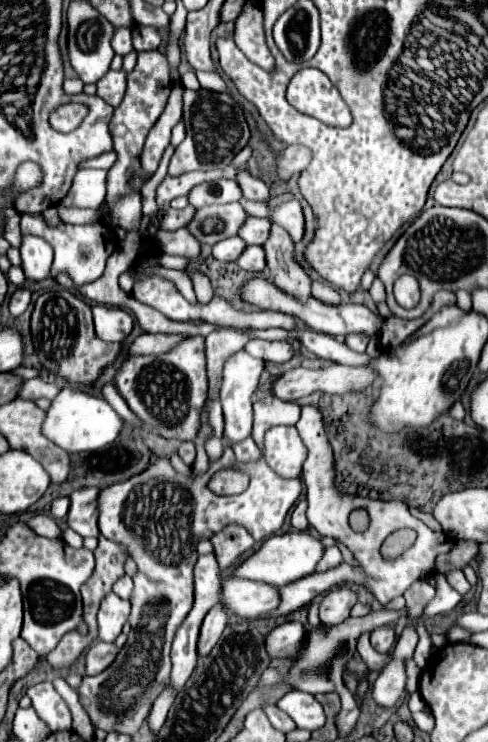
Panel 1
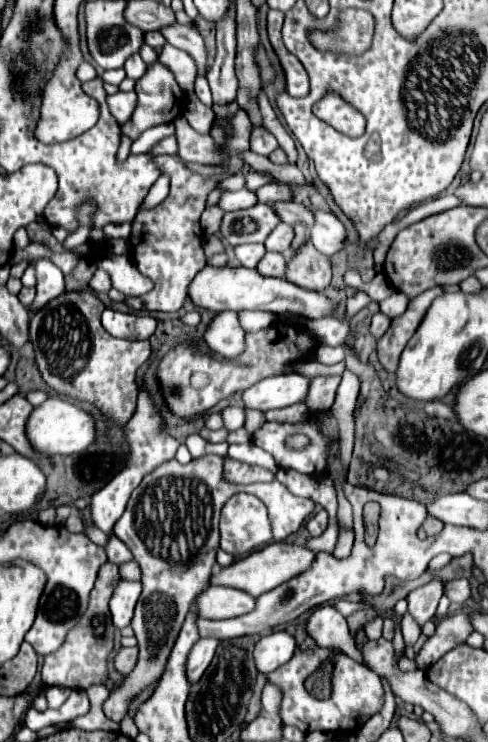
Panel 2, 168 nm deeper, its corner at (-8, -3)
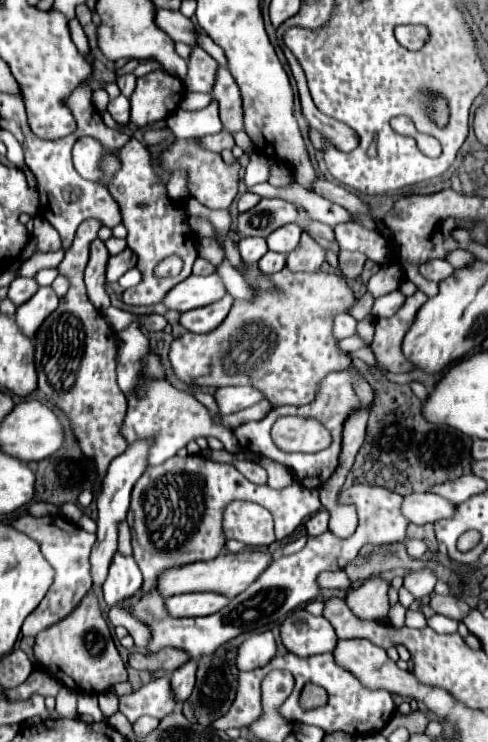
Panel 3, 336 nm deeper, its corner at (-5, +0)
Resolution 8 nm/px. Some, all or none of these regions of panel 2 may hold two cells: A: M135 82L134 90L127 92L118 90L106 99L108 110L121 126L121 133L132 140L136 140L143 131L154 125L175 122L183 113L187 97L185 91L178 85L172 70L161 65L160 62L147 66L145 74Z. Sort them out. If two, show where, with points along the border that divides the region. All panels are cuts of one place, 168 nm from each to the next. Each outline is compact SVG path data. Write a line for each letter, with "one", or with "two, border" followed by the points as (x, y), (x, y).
A: two, border (134, 90), (136, 104), (129, 118), (121, 126)

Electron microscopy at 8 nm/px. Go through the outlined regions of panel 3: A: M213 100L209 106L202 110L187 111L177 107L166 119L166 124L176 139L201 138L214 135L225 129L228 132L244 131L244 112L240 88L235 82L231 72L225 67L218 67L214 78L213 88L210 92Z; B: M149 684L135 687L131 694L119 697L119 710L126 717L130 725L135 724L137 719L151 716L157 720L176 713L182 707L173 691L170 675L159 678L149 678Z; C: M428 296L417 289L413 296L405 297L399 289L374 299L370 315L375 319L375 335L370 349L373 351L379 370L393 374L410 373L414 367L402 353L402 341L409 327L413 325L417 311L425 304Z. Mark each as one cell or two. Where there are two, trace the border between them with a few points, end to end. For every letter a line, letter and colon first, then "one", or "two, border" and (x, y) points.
A: two, border (214, 99), (217, 104), (221, 125), (224, 128)
B: one
C: two, border (406, 298), (391, 315), (388, 317), (378, 317), (375, 320)

